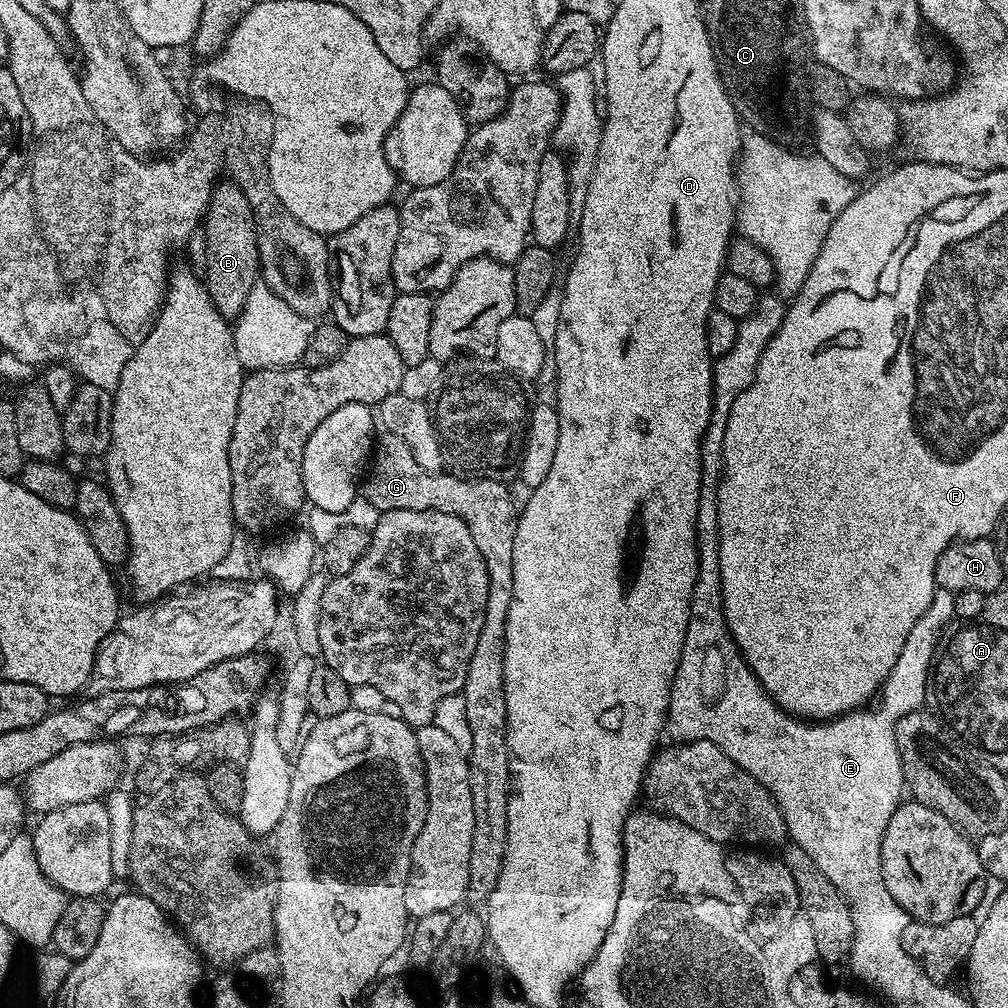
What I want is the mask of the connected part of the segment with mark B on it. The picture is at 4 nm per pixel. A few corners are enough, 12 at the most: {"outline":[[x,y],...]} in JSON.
{"outline":[[217,183],[202,221],[202,279],[236,318],[261,275],[255,216]]}

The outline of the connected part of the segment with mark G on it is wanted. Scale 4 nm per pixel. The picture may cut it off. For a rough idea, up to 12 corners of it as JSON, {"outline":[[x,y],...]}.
{"outline":[[393,432],[363,499],[462,518],[486,562],[470,726],[469,889],[494,890],[508,841],[506,614],[518,504],[499,480],[427,472]]}

